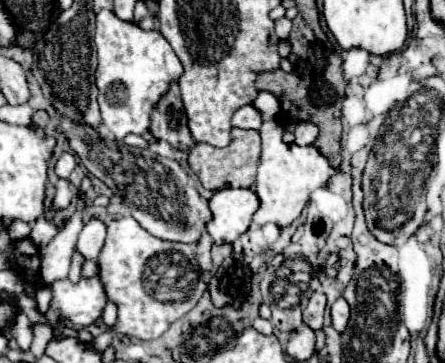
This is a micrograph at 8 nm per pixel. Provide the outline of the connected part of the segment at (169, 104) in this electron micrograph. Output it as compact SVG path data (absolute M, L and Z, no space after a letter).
M177 83L169 85L169 93L165 93L165 97L153 107L151 133L155 139L165 139L175 149L191 149L195 145L187 127Z

